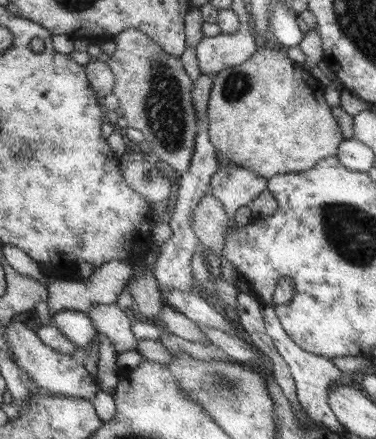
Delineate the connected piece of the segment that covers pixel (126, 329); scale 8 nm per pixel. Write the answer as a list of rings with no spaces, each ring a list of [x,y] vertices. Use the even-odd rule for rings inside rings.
[[[97,304],[91,306],[88,316],[95,330],[106,336],[118,354],[137,350],[138,340],[132,333],[133,316],[115,304]]]

